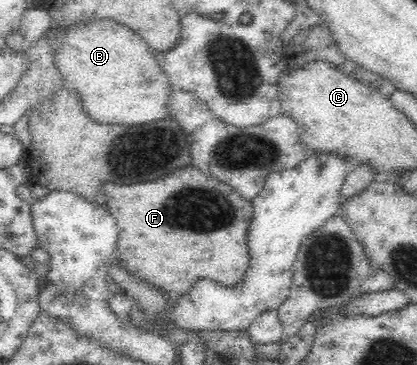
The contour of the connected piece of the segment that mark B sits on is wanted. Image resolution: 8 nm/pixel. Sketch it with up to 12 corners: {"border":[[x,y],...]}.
{"border":[[113,20],[63,27],[54,63],[97,123],[170,117],[156,52]]}

